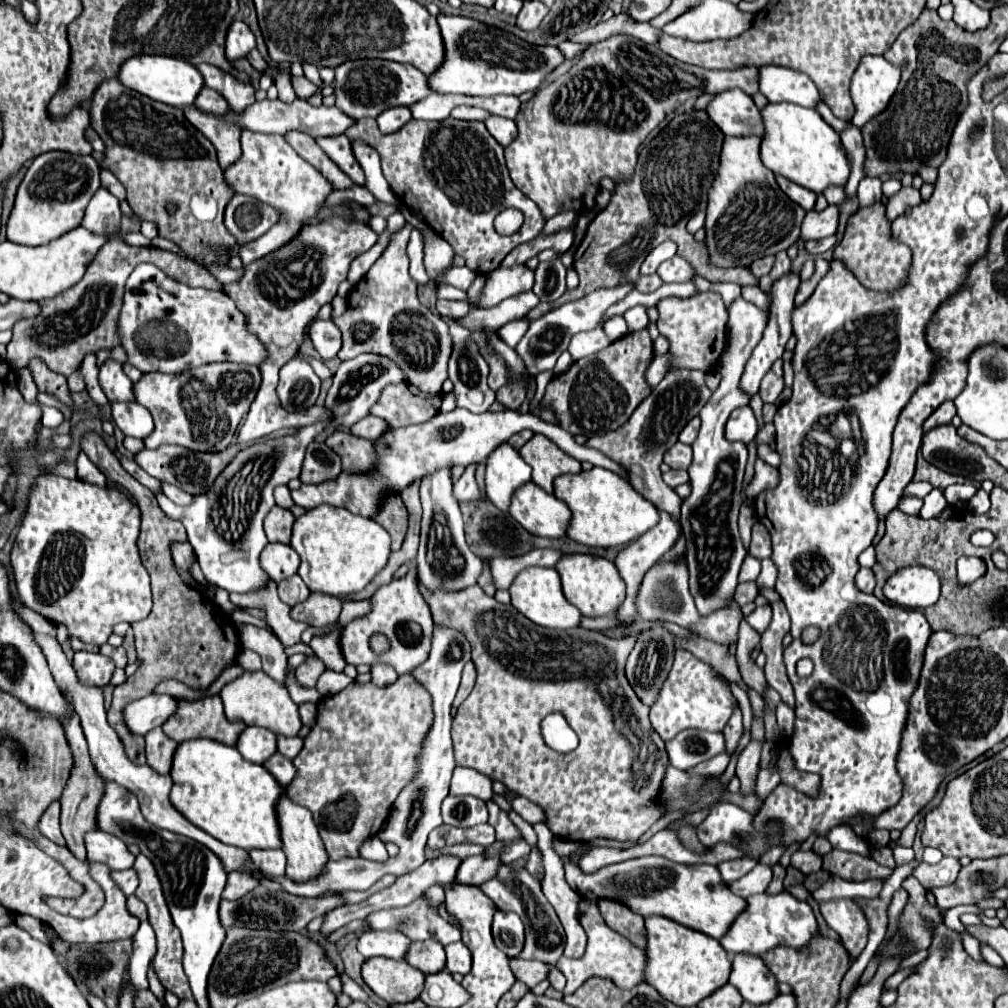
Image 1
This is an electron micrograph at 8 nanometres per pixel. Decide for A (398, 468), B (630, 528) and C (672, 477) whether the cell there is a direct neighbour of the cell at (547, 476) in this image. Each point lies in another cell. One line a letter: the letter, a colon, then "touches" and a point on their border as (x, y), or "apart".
A: touches (558, 446)
B: touches (563, 474)
C: apart

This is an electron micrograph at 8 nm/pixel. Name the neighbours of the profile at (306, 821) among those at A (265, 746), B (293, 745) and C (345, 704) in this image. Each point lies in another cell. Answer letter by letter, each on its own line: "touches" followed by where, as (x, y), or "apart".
A: apart
B: apart
C: touches (314, 823)

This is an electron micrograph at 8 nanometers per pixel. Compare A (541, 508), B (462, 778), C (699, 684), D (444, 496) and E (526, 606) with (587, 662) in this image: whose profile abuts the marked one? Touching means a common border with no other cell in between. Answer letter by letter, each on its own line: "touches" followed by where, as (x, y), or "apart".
A: apart
B: touches (477, 770)
C: touches (653, 727)
D: touches (448, 590)
E: touches (540, 624)

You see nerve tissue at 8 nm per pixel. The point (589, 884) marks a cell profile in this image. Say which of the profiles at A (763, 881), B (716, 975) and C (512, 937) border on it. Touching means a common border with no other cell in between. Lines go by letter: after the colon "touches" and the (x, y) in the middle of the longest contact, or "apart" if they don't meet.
A: touches (735, 893)
B: touches (684, 925)
C: apart

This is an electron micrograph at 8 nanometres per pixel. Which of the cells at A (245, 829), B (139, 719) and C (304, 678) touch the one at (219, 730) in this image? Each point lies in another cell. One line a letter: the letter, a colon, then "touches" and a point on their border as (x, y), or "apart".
A: touches (210, 739)
B: touches (172, 714)
C: apart

